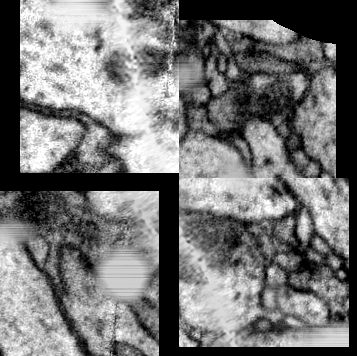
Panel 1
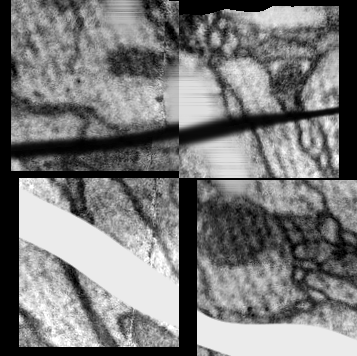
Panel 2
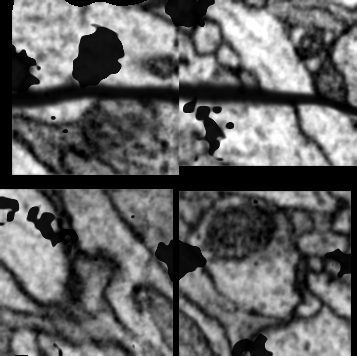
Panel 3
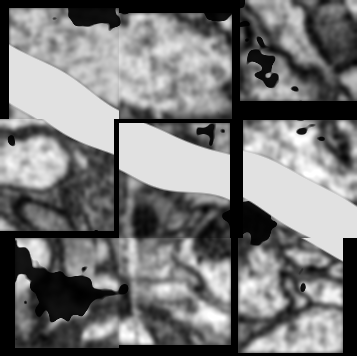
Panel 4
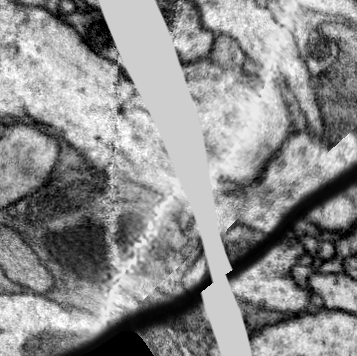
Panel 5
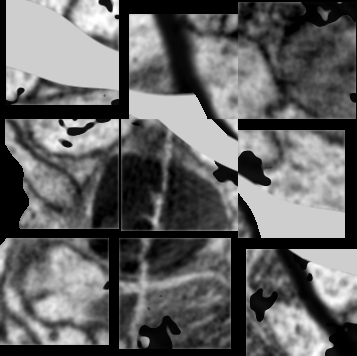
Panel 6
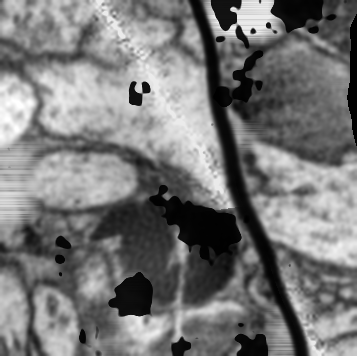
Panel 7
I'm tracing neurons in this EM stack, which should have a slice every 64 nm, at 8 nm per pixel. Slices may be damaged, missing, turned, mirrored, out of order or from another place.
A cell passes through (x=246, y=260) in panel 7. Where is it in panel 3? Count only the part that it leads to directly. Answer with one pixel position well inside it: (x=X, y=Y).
(x=190, y=211)

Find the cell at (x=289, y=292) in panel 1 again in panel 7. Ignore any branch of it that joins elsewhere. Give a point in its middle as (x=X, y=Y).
(x=343, y=319)

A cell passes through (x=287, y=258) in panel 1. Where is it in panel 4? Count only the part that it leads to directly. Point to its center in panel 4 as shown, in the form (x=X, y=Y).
(x=312, y=260)

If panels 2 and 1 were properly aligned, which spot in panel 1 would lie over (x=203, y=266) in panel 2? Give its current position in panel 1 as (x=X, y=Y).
(x=184, y=293)

